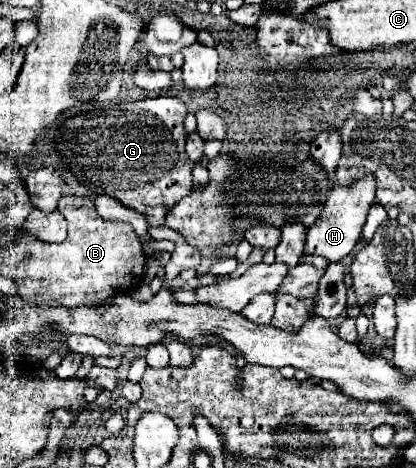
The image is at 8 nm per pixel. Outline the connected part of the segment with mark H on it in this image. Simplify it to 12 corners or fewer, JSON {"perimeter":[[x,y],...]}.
{"perimeter":[[373,175],[333,187],[305,255],[347,257],[375,197]]}

